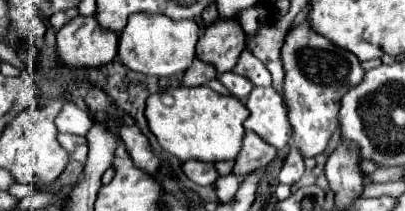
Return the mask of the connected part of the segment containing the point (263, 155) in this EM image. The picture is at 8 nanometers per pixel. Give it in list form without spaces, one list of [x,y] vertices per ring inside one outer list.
[[[245,131],[243,147],[241,147],[239,155],[235,157],[233,173],[237,177],[245,177],[255,169],[263,169],[273,161],[275,153],[277,151],[271,145],[267,145],[265,141],[261,141],[259,137],[255,137],[253,131]]]

